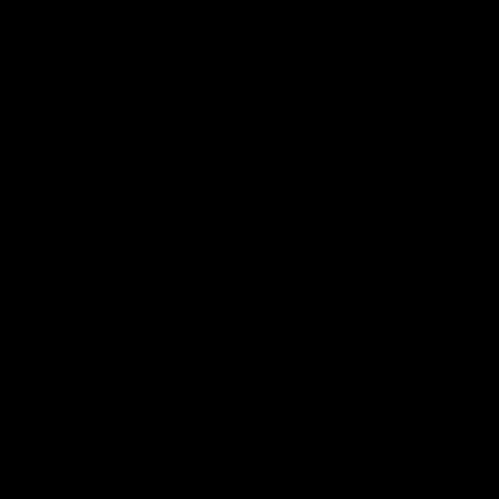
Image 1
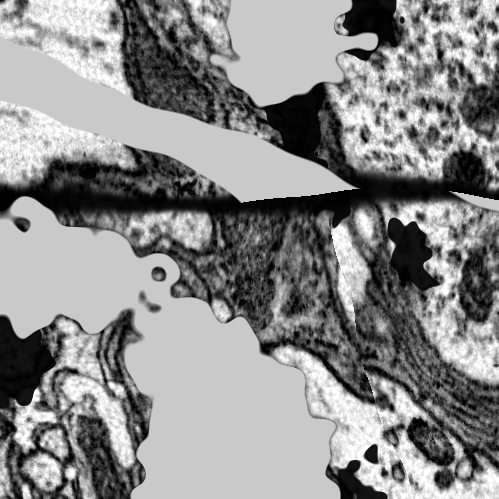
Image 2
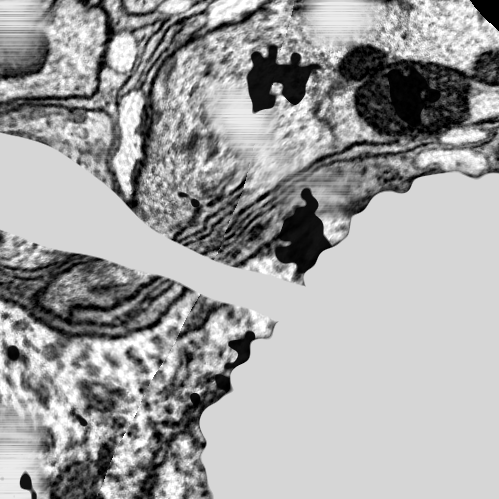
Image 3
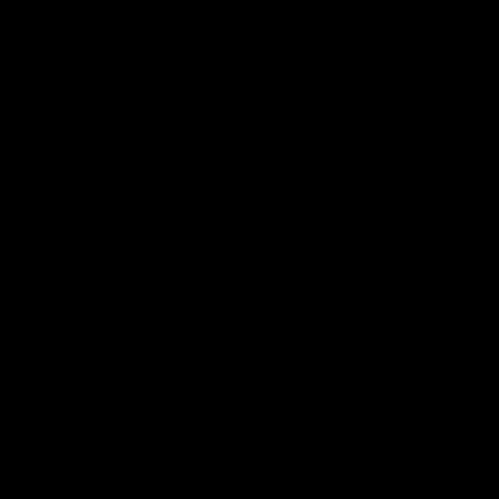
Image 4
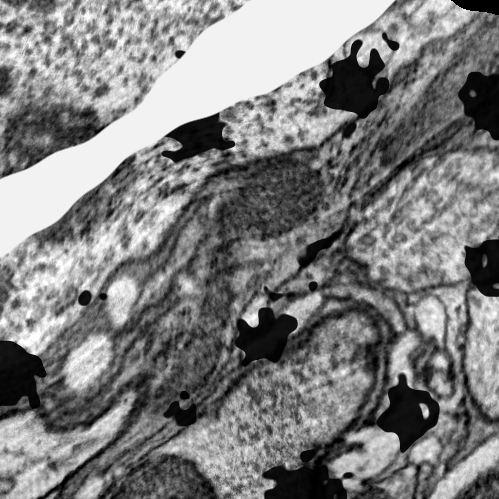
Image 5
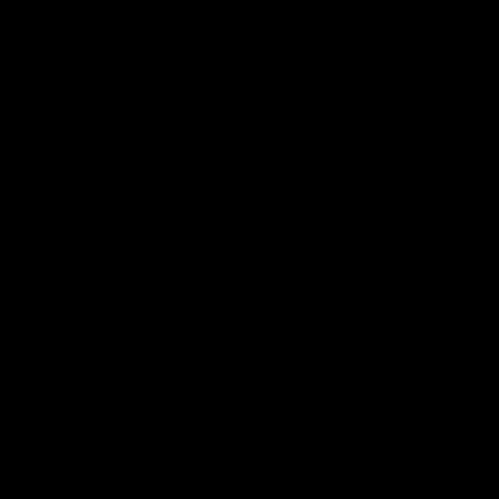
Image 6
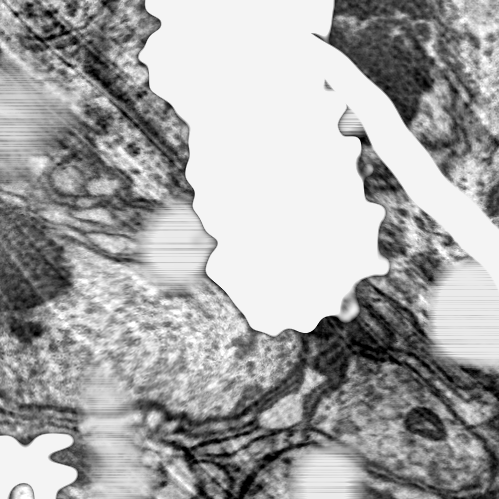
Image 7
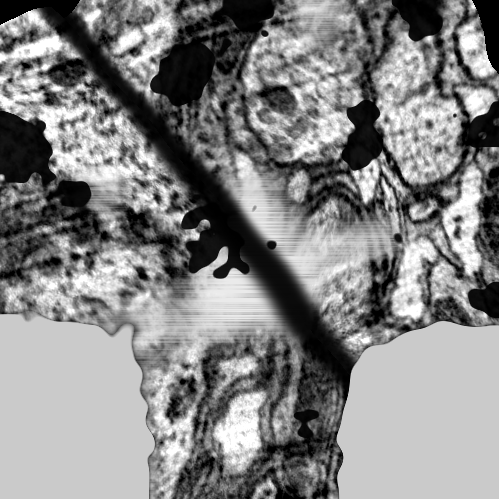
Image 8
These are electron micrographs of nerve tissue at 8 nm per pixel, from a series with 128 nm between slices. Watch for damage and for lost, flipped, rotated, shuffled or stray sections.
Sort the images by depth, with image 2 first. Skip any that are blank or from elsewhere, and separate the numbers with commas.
2, 5, 8, 7, 3

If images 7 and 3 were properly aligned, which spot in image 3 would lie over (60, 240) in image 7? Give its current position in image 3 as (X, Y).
(399, 136)

